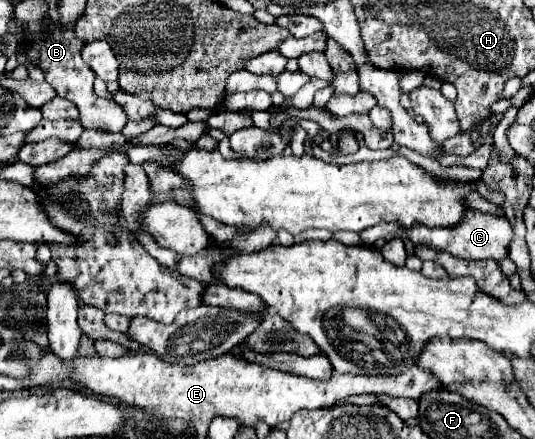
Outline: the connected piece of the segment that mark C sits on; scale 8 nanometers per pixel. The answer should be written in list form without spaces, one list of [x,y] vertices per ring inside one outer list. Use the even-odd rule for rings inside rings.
[[[466,210],[466,216],[460,226],[454,228],[426,228],[426,226],[414,226],[410,232],[406,232],[410,242],[414,244],[426,244],[436,250],[446,250],[456,258],[464,260],[504,260],[508,258],[508,246],[514,238],[514,228],[508,222],[508,218],[498,218],[492,214],[484,214],[480,210]]]

